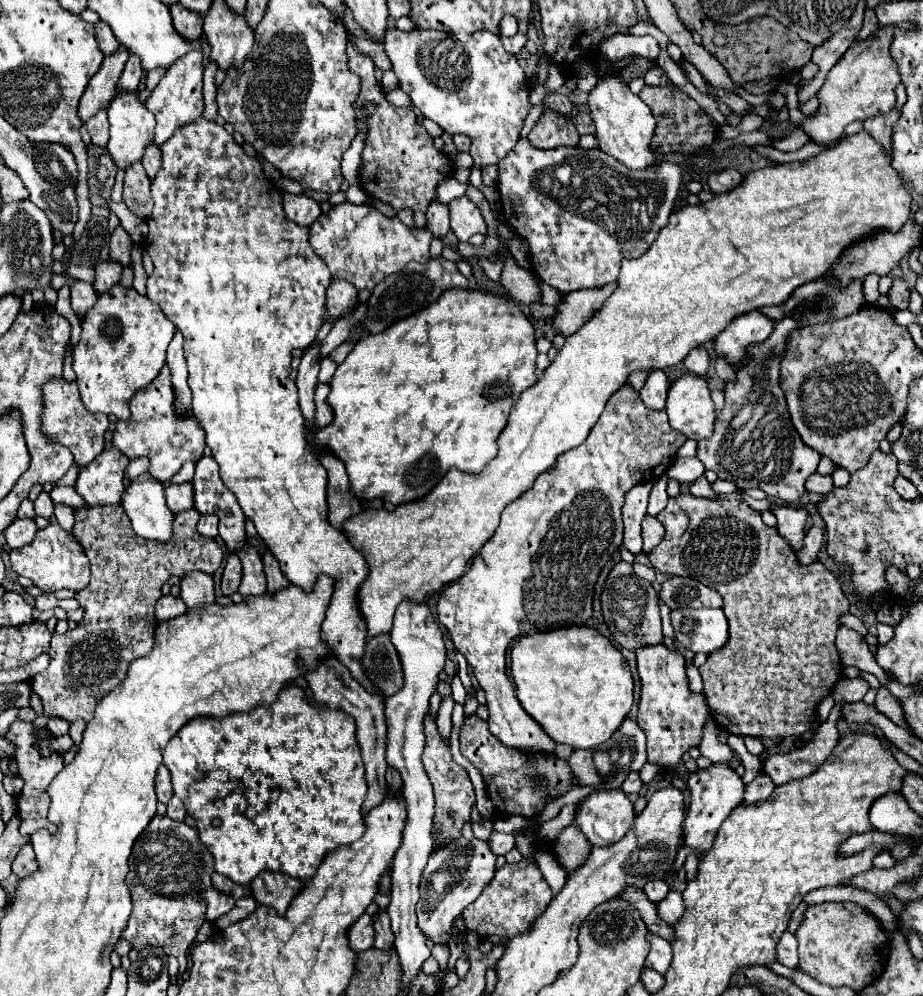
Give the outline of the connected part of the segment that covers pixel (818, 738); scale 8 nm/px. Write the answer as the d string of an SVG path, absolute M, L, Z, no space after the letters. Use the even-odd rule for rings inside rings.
M828 716L827 720L819 726L819 732L815 734L815 738L805 748L791 750L787 754L769 756L763 762L765 774L769 774L777 786L789 780L809 776L815 768L819 768L837 746L839 742L837 726L835 726L837 720L839 718Z

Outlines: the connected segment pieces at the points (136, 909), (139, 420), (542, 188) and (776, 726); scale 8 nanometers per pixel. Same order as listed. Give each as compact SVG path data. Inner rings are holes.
M155 814L149 826L135 840L133 854L129 856L125 882L131 890L133 912L121 938L135 950L143 950L147 946L187 950L205 922L207 902L201 898L201 892L211 888L213 874L213 856L201 842L197 828L191 828L185 822L175 822L169 816Z
M165 364L159 376L139 390L131 402L131 418L127 422L117 422L113 432L113 446L117 446L127 458L147 456L151 460L149 472L165 482L169 480L185 462L197 462L203 456L205 432L193 414L179 416L173 406L175 390L171 384L171 370Z
M519 138L519 144L499 162L497 192L503 222L529 244L533 272L549 286L567 294L615 282L621 262L625 258L639 258L667 224L667 214L673 208L681 182L683 168L671 162L657 162L645 170L631 170L599 148L585 150L579 146L563 146L561 160L555 160L553 150L537 150L527 144L527 138ZM557 184L563 192L555 190Z
M677 496L677 498L671 498L669 504L665 506L665 510L661 514L657 514L657 518L663 522L665 526L665 538L659 546L655 546L647 558L651 562L651 566L657 570L657 572L663 572L663 574L669 574L669 576L687 576L687 578L695 578L699 582L703 582L705 586L717 590L721 596L723 596L723 612L727 616L727 622L729 622L729 640L723 648L715 650L709 654L707 662L699 668L701 676L703 676L703 692L707 694L707 704L711 708L711 714L717 722L717 726L721 730L727 730L731 734L739 734L739 736L769 736L769 738L785 738L785 736L801 736L805 734L815 716L817 716L817 708L821 704L823 698L827 698L831 694L831 690L835 688L837 680L841 678L843 674L843 666L841 666L841 660L839 660L839 654L837 654L837 648L835 648L835 634L841 626L839 618L843 614L849 612L849 606L851 602L847 600L847 596L843 594L837 578L821 564L821 562L813 562L813 564L799 564L797 560L797 554L793 552L791 544L777 532L777 528L771 528L767 526L763 520L761 520L761 514L757 510L753 510L747 502L743 500L737 500L737 498L719 498L719 500L709 500L709 498L697 498L697 496Z

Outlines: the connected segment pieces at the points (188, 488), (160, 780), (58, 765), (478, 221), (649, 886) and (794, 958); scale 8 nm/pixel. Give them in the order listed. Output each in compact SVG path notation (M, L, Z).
M185 482L185 484L171 484L165 488L167 494L167 506L173 512L183 512L193 508L193 484Z
M165 764L159 766L157 770L157 778L155 778L155 792L157 792L157 798L167 804L171 794L173 794L173 786L171 786L171 772Z
M13 722L9 732L7 732L7 740L11 740L15 746L17 746L17 752L15 752L15 760L19 764L19 776L25 780L25 786L17 798L17 808L19 808L19 816L23 818L23 824L21 824L21 834L33 834L37 830L46 829L54 834L57 830L56 826L47 820L47 810L49 810L49 804L51 804L51 798L47 794L47 788L51 784L51 780L59 774L59 770L63 768L63 758L57 753L53 753L48 757L43 758L39 756L39 750L33 746L35 742L35 726L33 724L27 724L27 722Z
M467 196L449 202L451 214L451 230L459 238L459 242L467 242L473 234L487 234L487 226L483 216L479 216L479 208Z
M653 880L653 882L647 882L645 884L643 892L647 894L647 898L651 902L661 902L665 898L665 894L669 892L669 888L667 888L667 884L663 880Z
M785 932L781 936L781 942L777 944L777 960L787 966L797 970L799 968L799 954L797 954L797 938L791 932Z

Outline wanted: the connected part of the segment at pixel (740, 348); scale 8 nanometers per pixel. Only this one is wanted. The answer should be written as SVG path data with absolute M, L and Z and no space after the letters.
M753 310L749 314L743 314L735 318L717 338L715 338L715 350L717 354L723 354L731 366L741 366L747 362L745 348L749 344L765 340L773 330L773 322L765 318L761 312Z

